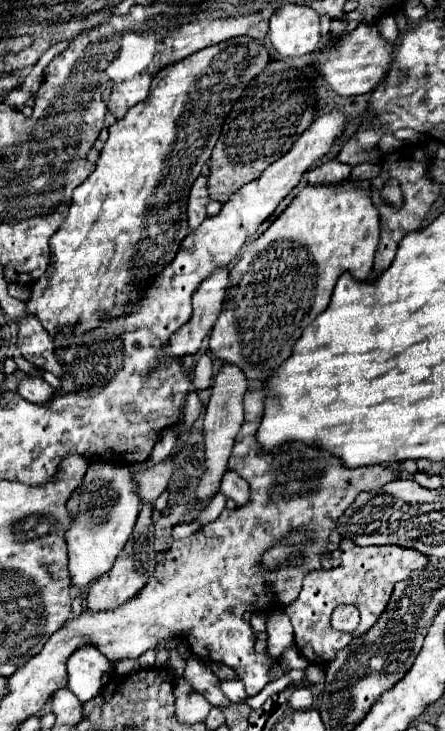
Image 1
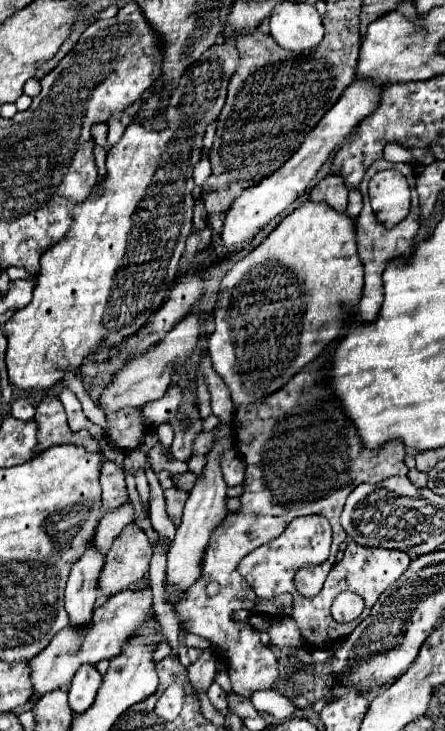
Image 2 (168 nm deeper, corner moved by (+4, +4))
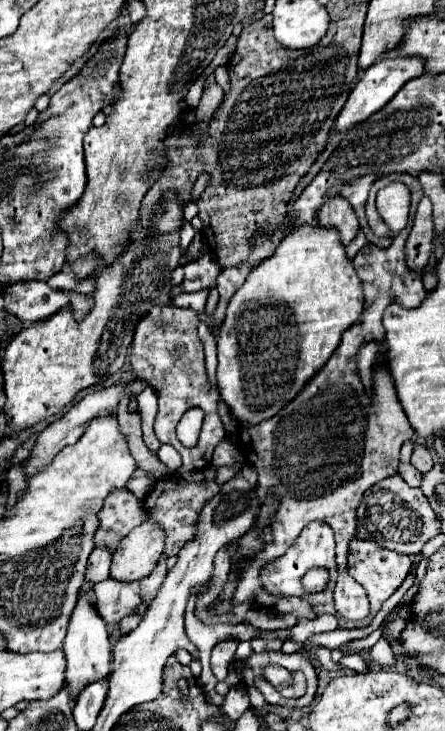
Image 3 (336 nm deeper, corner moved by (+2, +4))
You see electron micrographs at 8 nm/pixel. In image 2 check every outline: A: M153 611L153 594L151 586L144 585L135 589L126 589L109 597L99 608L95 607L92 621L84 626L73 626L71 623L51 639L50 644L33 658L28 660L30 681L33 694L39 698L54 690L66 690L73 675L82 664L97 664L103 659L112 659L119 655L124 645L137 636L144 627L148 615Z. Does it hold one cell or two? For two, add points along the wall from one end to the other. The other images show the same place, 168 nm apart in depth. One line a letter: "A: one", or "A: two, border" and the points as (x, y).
A: one

